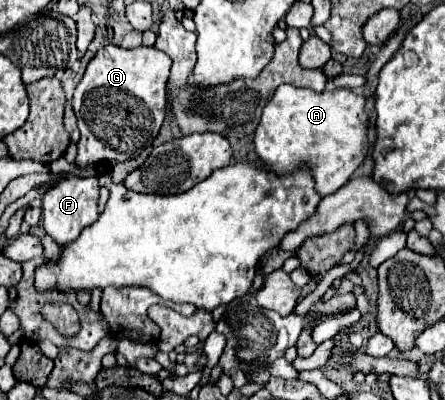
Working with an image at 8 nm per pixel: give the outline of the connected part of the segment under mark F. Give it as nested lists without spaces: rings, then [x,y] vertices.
[[[68,176],[56,182],[44,196],[42,196],[42,224],[46,234],[58,244],[66,246],[74,242],[80,232],[98,220],[98,180],[96,178],[76,178]]]

